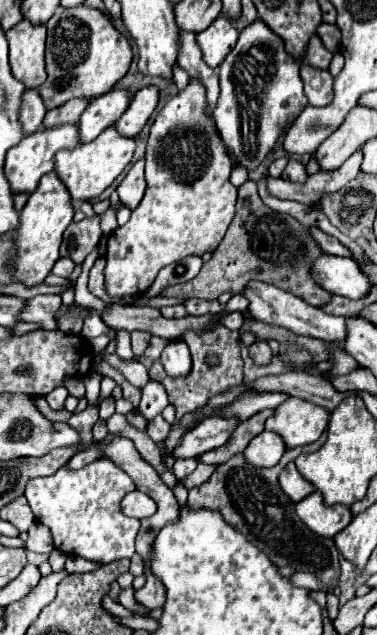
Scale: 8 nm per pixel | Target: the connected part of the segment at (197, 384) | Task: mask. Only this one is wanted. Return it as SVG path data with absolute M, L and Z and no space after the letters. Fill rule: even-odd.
M218 326L218 328L212 328L208 332L202 332L202 334L186 332L184 342L188 344L188 348L192 352L192 372L188 376L184 376L184 378L168 376L158 360L150 368L150 378L164 384L168 398L170 398L170 404L176 406L178 420L186 412L202 408L208 402L208 398L212 398L212 394L222 394L224 390L243 382L243 360L240 348L238 348L238 332L232 332L224 326ZM208 354L214 354L218 358L218 364L208 364L206 362Z

